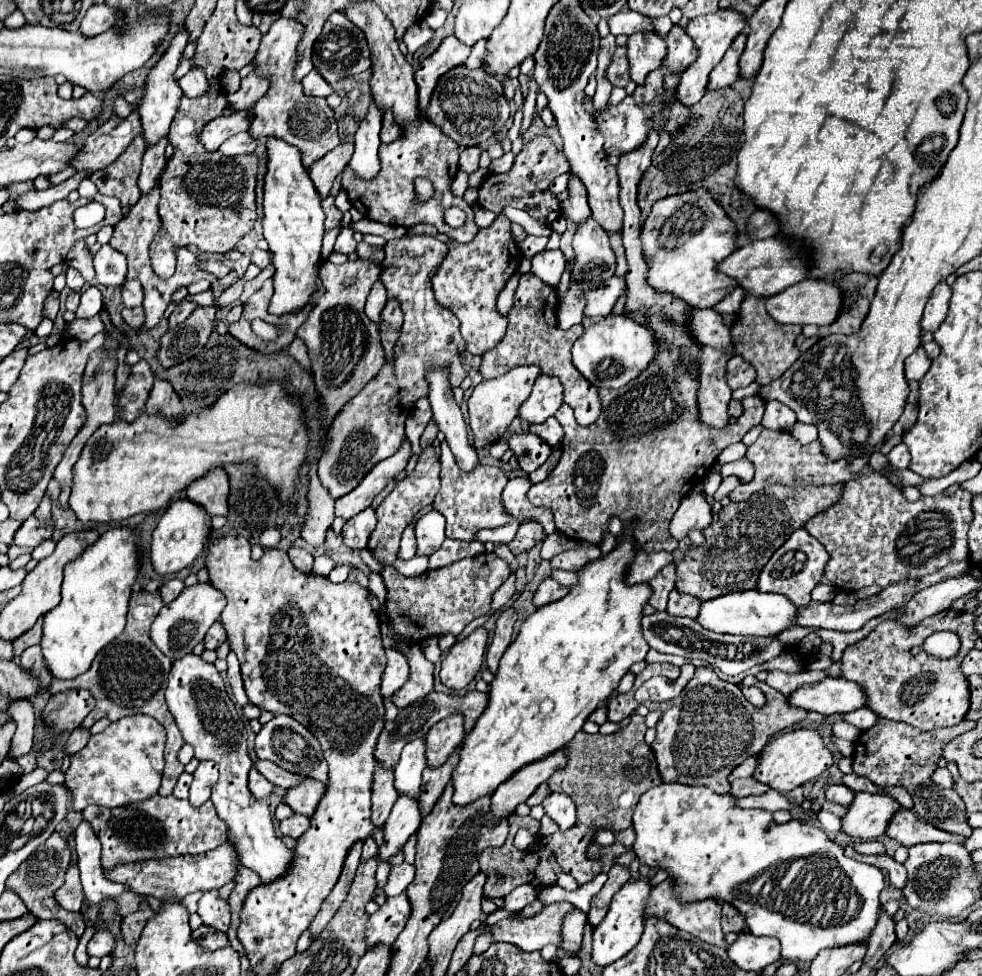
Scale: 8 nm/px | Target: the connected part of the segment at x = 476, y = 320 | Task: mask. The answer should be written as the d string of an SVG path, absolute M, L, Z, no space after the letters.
M499 215L489 227L481 227L473 241L469 243L447 243L447 255L441 261L439 271L433 275L433 291L437 303L451 309L461 323L461 335L465 339L465 349L471 355L483 355L493 349L507 331L507 319L497 313L497 295L509 281L509 277L519 269L523 259L511 229L511 221Z

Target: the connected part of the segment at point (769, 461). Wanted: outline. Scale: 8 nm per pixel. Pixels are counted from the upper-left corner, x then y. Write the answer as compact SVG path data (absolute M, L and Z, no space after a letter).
M765 429L763 435L747 449L747 455L745 455L753 465L755 465L755 477L749 481L749 483L743 483L741 487L737 487L729 497L731 501L745 501L749 495L753 495L755 491L763 489L763 487L769 487L769 485L775 485L775 483L781 483L781 485L809 485L809 483L815 483L815 485L823 485L823 483L839 483L839 481L847 481L847 479L855 479L857 475L863 475L867 473L871 467L865 465L859 473L853 473L851 471L851 463L849 459L837 459L837 461L831 461L825 453L823 453L823 447L819 441L813 441L809 445L801 445L789 431L771 431L771 429Z

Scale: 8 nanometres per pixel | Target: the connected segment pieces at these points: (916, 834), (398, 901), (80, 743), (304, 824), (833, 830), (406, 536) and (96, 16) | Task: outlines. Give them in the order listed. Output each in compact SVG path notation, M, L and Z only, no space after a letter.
M901 809L895 817L893 823L887 827L887 835L897 839L901 845L919 845L919 843L943 843L943 841L955 841L959 845L965 845L965 837L963 835L953 835L953 833L945 833L929 823L923 823L915 817L913 811L909 809Z
M405 891L397 897L389 897L383 903L383 907L371 915L367 923L369 945L377 945L377 943L391 945L407 925L409 915L411 915L411 903Z
M77 727L77 729L69 735L69 739L67 739L67 743L65 743L65 753L67 753L67 755L77 753L79 749L83 749L83 747L87 745L89 737L91 737L91 731L89 731L89 729Z
M293 815L285 821L281 821L281 825L279 825L281 833L287 837L293 837L293 839L299 839L309 827L311 827L311 817L305 817L305 815Z
M821 809L821 811L817 813L817 819L819 819L823 831L825 831L831 839L835 839L837 843L847 843L847 841L851 841L851 837L841 831L841 819L837 817L837 815Z
M413 519L413 521L407 525L407 529L403 531L403 537L401 537L401 551L399 551L399 555L397 555L397 557L401 557L401 559L411 559L411 557L415 557L415 553L417 553L415 523L417 523L417 519Z
M95 3L83 17L81 21L81 35L85 37L95 37L99 33L105 33L107 29L111 29L111 25L115 23L115 11L111 7L107 7L105 3Z

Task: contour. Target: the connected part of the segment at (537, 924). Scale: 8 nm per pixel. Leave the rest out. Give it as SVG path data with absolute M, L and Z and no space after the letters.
M567 901L551 903L533 919L503 919L497 925L489 925L489 929L493 929L493 941L513 943L523 951L539 951L549 943L559 945L563 941L563 919L571 909L573 905Z

